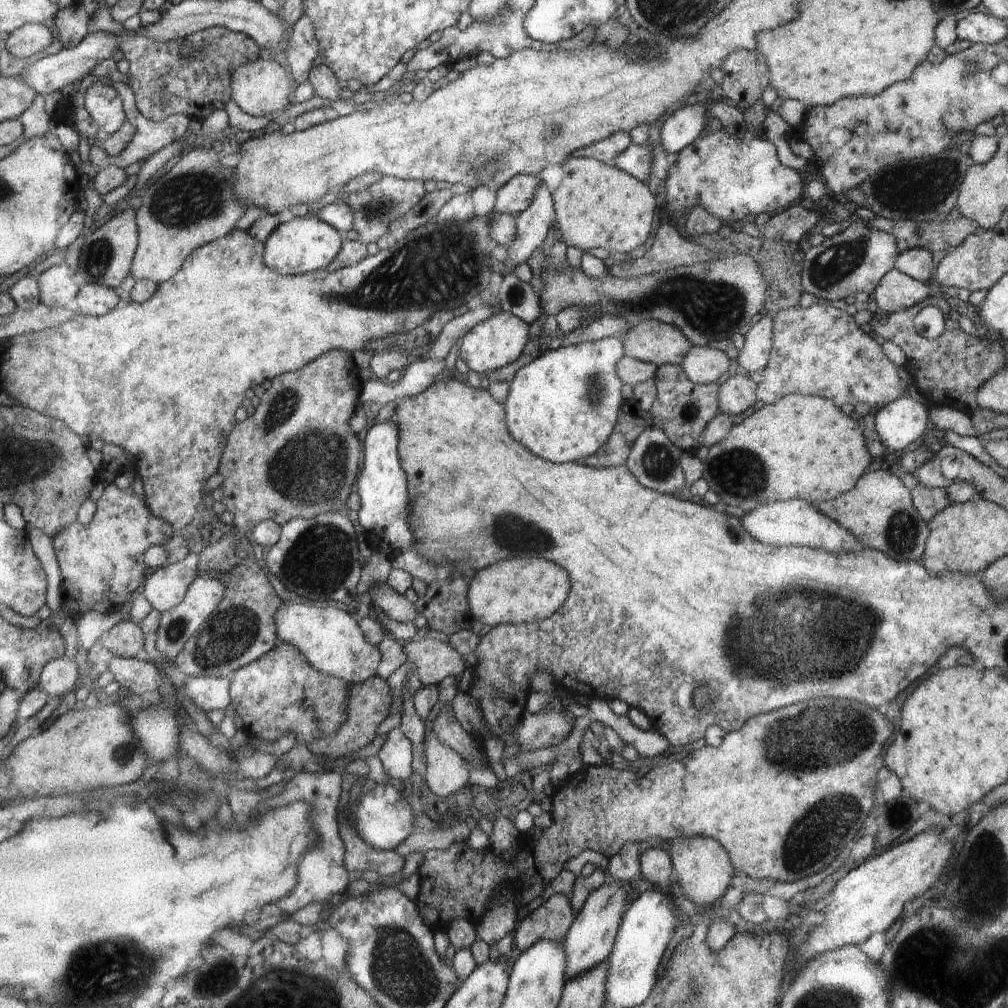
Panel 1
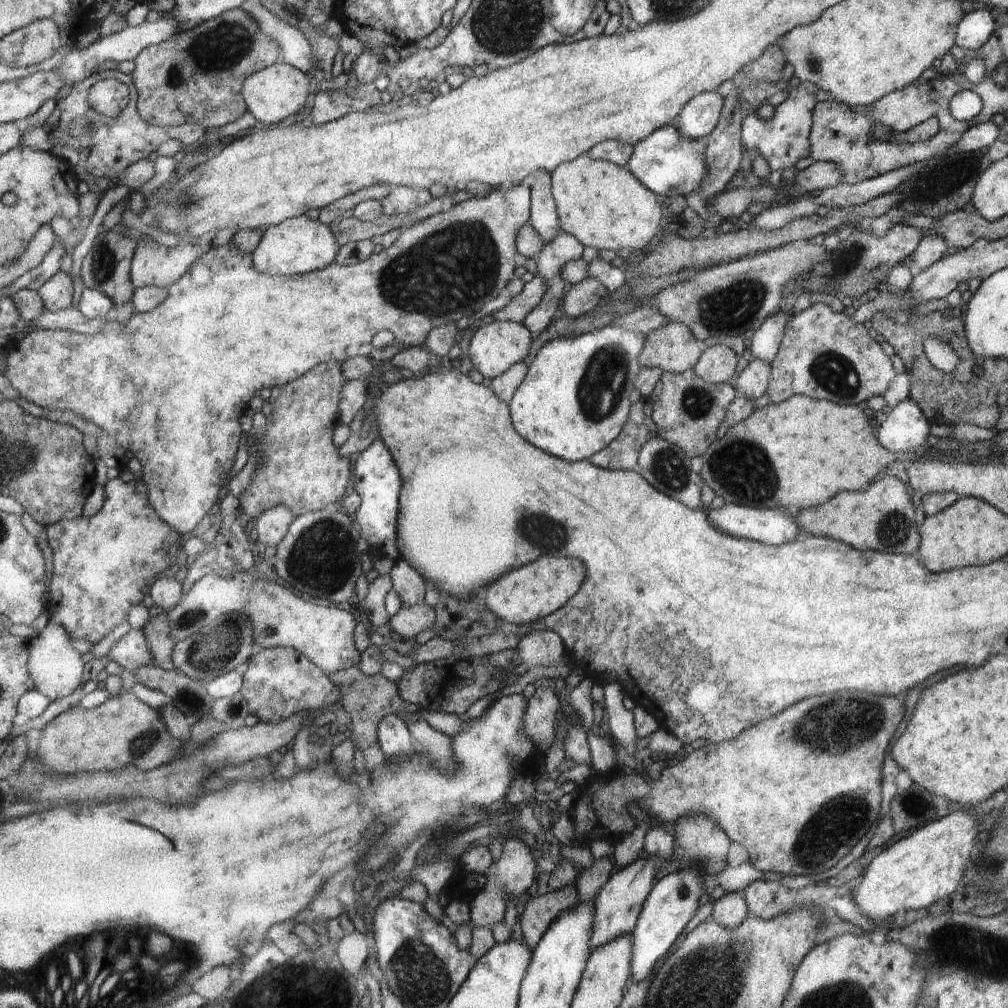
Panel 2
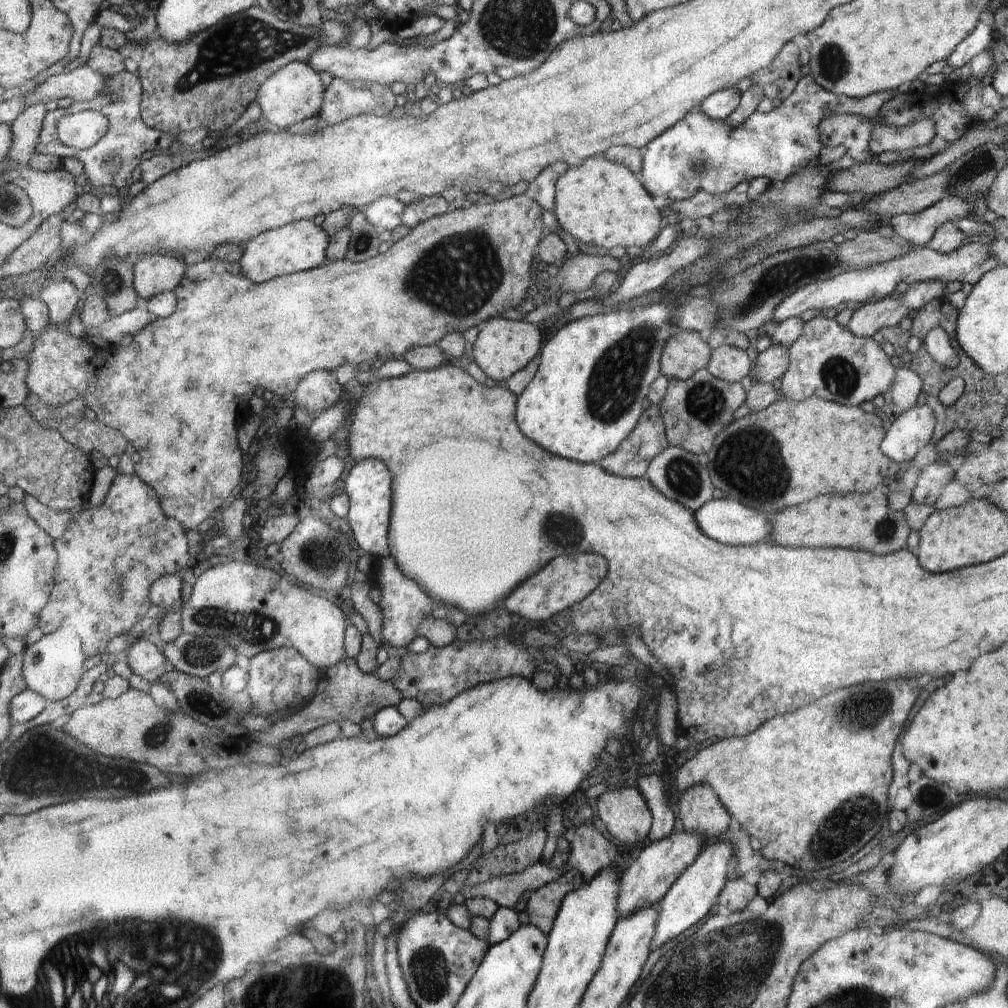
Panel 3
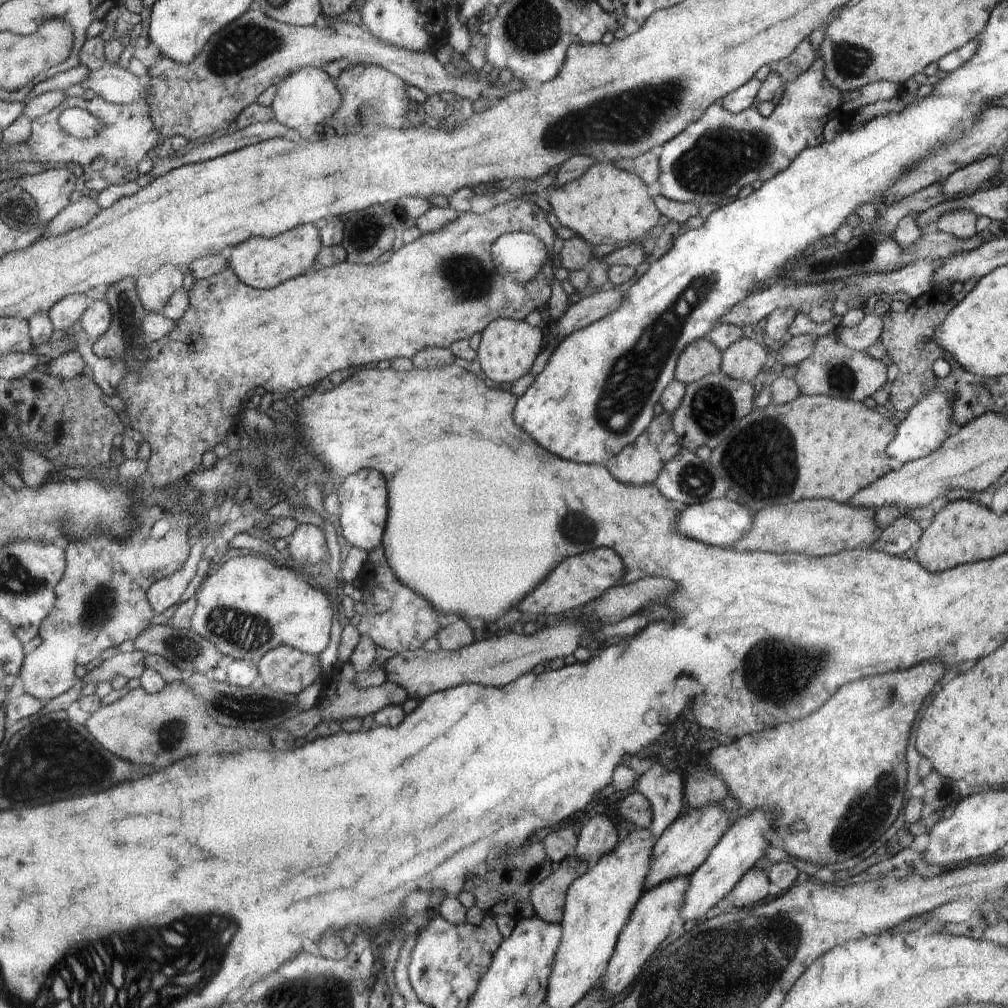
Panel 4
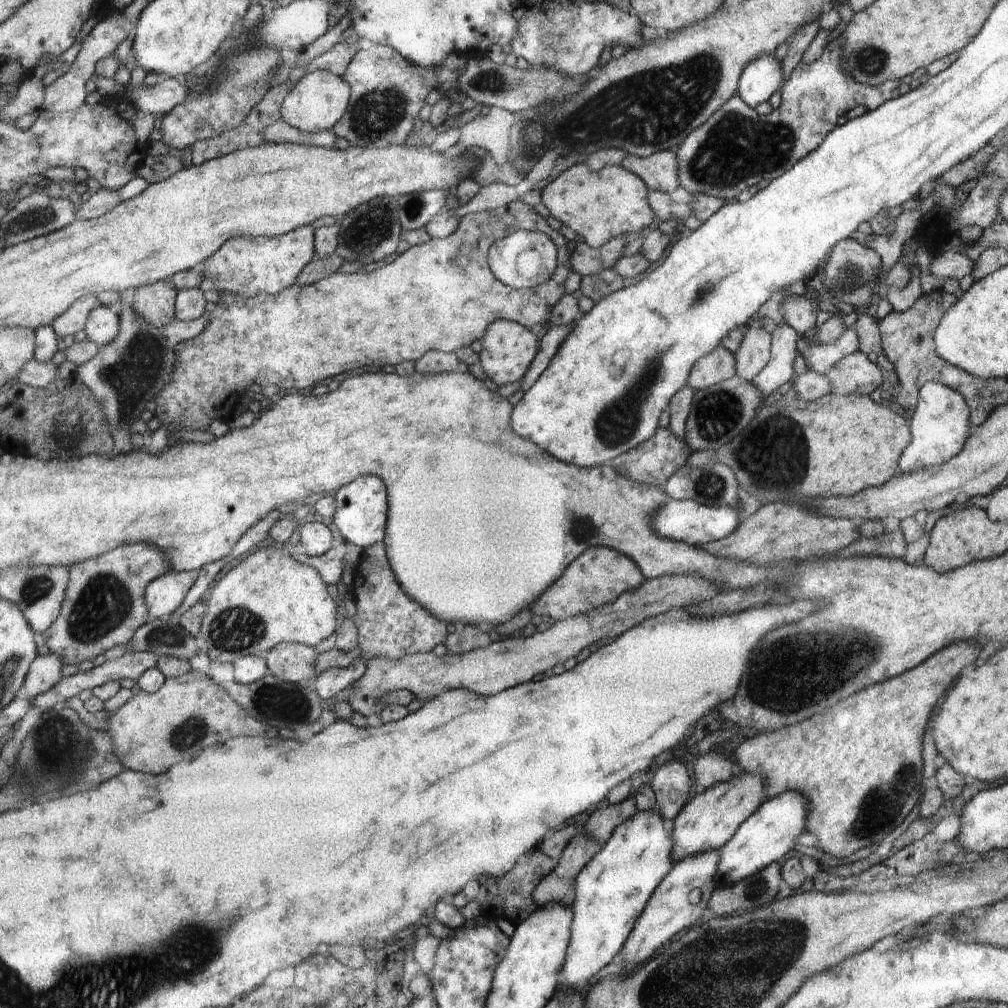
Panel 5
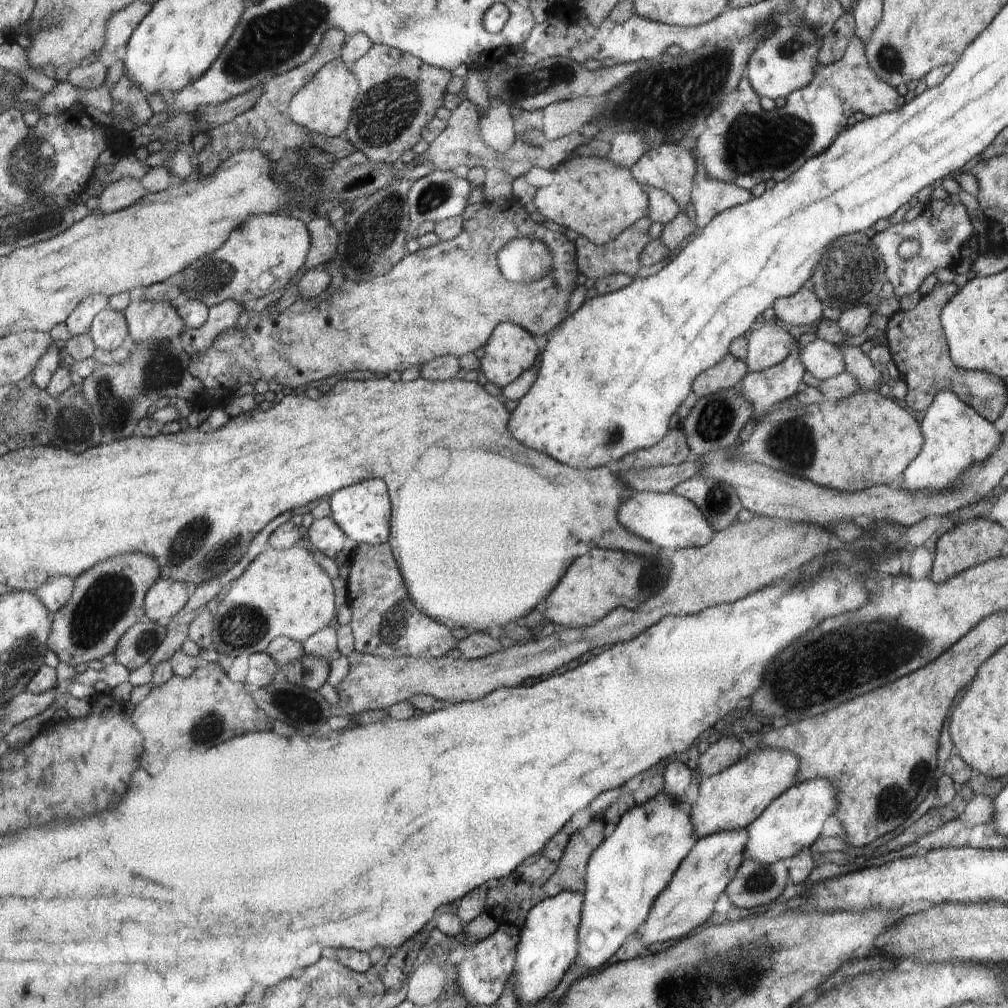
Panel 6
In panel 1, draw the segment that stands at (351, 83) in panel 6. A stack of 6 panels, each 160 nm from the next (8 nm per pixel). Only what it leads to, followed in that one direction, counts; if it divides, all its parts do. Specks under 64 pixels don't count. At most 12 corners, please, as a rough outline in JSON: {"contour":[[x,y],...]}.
{"contour":[[278,58],[233,73],[233,98],[250,116],[290,102],[292,82]]}

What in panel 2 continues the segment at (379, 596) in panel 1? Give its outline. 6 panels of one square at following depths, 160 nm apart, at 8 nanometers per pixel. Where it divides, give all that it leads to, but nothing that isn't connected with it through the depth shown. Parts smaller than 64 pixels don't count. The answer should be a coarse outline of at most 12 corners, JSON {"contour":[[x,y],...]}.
{"contour":[[422,603],[402,604],[389,617],[406,641],[435,624],[435,610]]}

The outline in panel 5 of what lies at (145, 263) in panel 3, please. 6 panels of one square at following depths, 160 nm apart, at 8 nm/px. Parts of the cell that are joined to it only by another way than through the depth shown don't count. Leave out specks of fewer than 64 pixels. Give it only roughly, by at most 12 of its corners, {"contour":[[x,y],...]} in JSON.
{"contour":[[172,278],[137,289],[135,308],[164,330],[178,318]]}

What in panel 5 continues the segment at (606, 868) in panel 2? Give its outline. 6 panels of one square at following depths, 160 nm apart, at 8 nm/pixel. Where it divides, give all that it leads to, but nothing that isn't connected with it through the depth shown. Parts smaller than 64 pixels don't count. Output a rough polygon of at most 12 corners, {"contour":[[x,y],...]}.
{"contour":[[633,794],[592,812],[584,832],[604,844],[639,810]]}

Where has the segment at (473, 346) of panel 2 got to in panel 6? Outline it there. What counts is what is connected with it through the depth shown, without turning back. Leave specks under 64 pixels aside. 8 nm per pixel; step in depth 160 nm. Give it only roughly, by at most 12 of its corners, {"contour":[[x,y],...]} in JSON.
{"contour":[[501,323],[484,346],[481,370],[500,388],[532,369],[528,331]]}

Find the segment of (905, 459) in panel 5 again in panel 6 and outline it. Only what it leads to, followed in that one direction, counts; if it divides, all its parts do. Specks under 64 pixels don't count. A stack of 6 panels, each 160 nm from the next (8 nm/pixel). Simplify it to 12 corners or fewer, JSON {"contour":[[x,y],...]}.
{"contour":[[952,390],[922,420],[909,493],[944,493],[986,463],[1003,434]]}

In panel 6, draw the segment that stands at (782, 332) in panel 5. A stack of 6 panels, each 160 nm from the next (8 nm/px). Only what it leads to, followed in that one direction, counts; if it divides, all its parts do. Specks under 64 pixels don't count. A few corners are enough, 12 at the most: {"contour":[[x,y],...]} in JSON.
{"contour":[[797,349],[780,364],[748,372],[741,392],[759,418],[798,392],[806,372]]}

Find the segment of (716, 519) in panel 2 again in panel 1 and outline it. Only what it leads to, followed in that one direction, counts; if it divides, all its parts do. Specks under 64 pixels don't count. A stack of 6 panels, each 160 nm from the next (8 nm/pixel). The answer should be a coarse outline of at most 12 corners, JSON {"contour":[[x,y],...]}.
{"contour":[[802,500],[772,502],[740,520],[764,544],[862,546]]}

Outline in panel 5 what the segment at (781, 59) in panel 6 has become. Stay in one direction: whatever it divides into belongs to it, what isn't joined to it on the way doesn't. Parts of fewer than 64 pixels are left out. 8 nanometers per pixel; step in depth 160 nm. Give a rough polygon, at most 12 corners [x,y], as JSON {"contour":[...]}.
{"contour":[[764,53],[743,70],[738,96],[755,108],[784,84],[774,53]]}

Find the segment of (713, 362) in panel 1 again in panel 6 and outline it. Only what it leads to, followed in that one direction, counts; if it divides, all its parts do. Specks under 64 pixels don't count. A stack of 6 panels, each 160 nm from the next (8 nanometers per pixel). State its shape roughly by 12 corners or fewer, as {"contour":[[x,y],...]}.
{"contour":[[763,322],[747,338],[744,361],[758,373],[797,349],[788,330]]}

